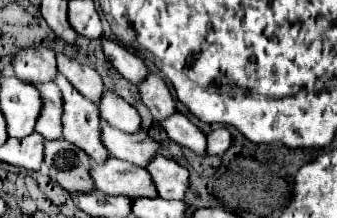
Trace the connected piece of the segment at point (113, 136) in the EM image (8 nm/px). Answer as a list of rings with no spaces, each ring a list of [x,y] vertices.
[[[103,122],[101,134],[105,140],[105,148],[111,152],[111,156],[127,160],[141,168],[145,168],[161,150],[161,144],[153,140],[145,130],[127,134],[121,130],[113,130],[107,122]]]

